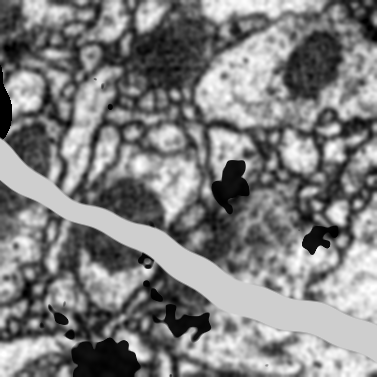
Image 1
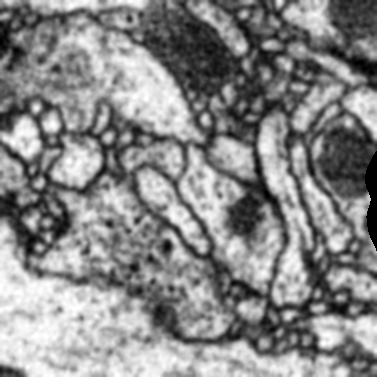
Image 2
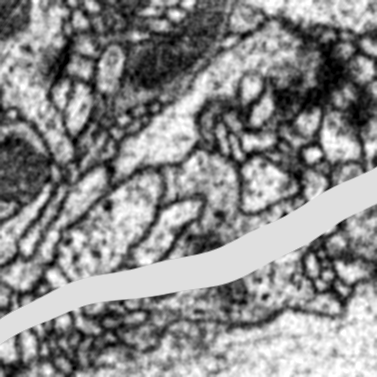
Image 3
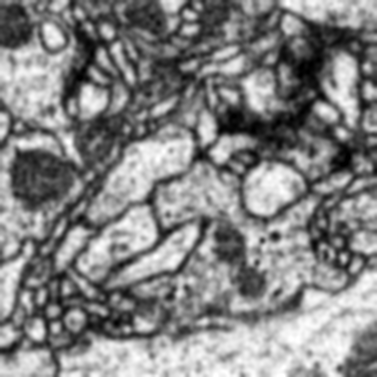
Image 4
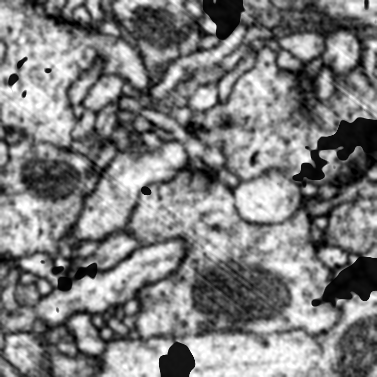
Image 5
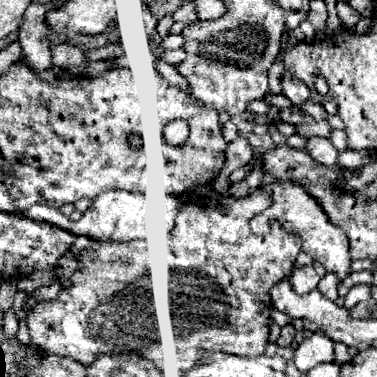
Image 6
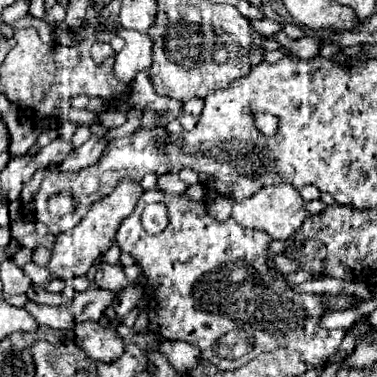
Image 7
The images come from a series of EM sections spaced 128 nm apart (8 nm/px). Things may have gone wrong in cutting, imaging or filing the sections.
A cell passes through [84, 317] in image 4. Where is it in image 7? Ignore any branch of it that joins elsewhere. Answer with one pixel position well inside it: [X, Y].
[104, 345]

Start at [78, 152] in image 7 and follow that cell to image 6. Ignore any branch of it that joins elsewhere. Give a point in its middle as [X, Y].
[320, 150]

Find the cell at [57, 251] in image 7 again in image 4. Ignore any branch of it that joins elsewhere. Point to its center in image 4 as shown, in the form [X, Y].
[163, 156]

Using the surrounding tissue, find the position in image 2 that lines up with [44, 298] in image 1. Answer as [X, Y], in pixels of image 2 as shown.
[323, 276]

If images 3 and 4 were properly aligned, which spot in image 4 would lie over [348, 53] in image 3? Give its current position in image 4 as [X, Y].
[357, 46]

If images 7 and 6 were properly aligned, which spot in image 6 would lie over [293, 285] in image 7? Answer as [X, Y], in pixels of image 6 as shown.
[103, 298]

